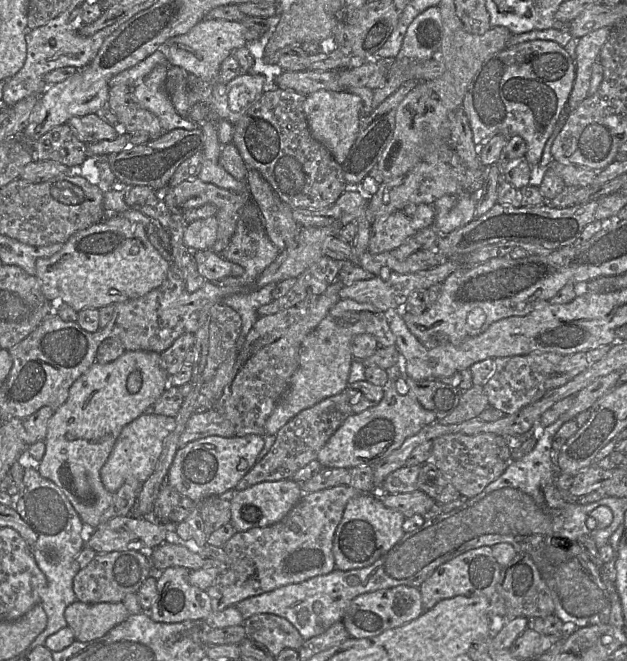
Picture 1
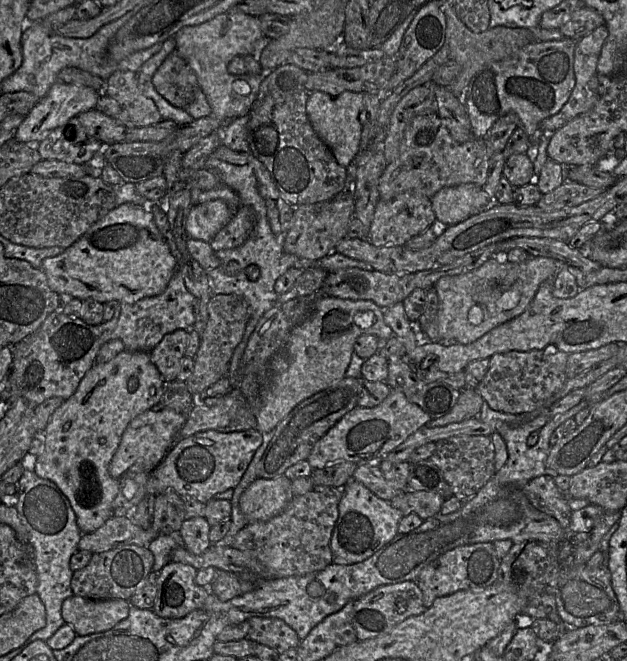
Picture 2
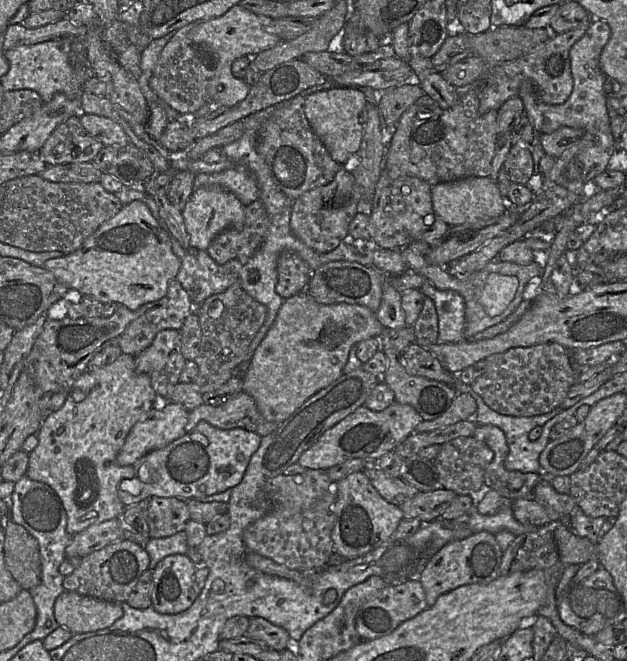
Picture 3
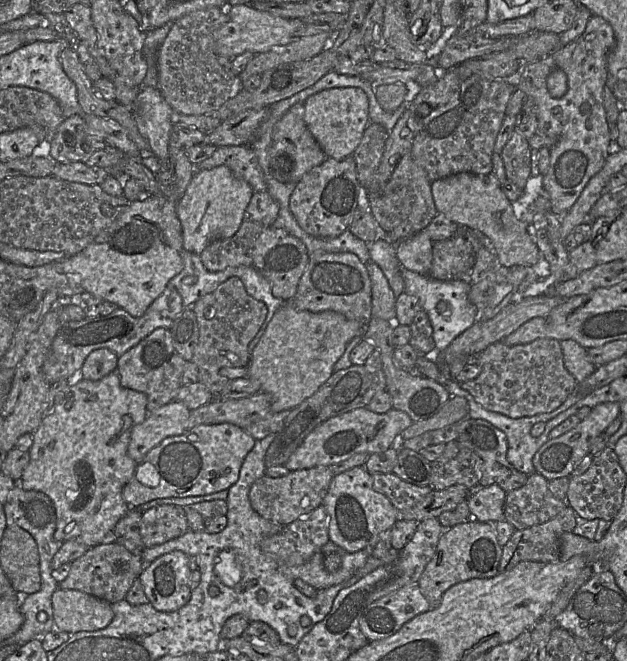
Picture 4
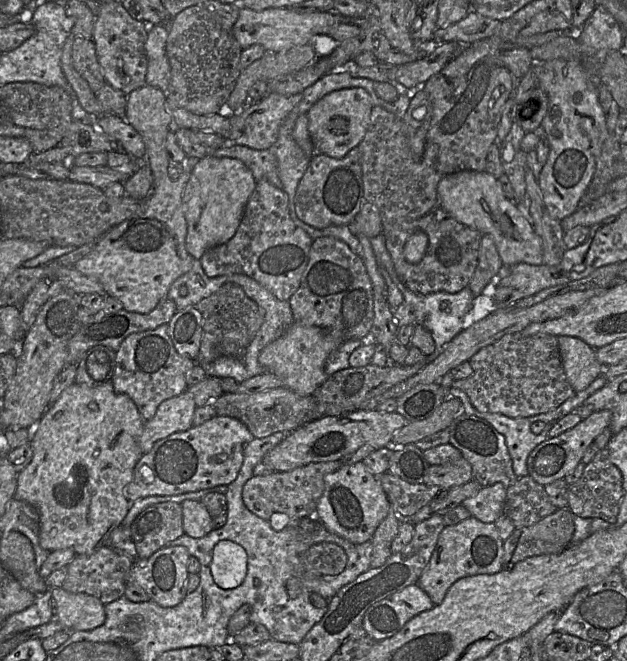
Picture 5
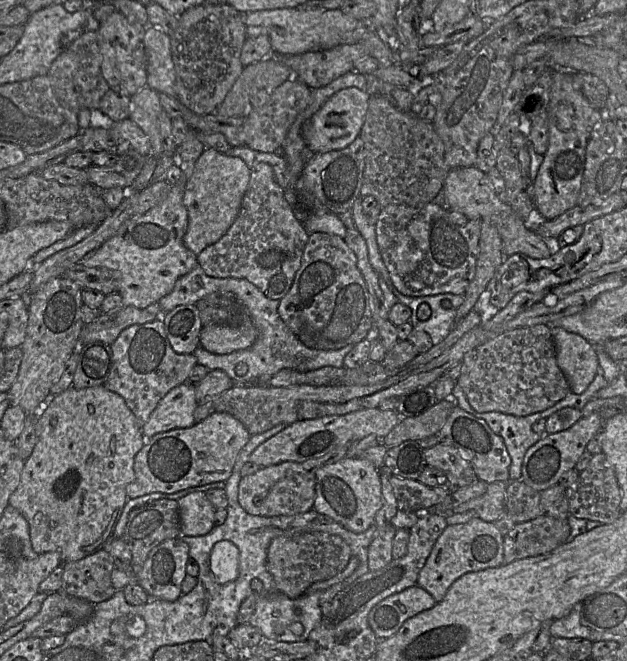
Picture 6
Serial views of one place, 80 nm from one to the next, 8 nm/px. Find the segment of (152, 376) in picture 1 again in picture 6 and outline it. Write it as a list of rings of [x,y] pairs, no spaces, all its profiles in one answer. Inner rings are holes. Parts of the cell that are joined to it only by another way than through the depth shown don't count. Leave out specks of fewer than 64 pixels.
[[[104,386],[86,389],[75,389],[71,387],[59,395],[56,395],[50,403],[45,403],[40,411],[36,413],[35,432],[37,442],[31,455],[24,463],[19,484],[9,497],[9,505],[17,509],[27,520],[29,524],[30,541],[34,552],[39,555],[46,552],[57,552],[60,554],[63,563],[83,559],[103,548],[112,538],[115,524],[128,500],[125,488],[135,480],[134,458],[145,444],[142,427],[120,395],[107,390]]]

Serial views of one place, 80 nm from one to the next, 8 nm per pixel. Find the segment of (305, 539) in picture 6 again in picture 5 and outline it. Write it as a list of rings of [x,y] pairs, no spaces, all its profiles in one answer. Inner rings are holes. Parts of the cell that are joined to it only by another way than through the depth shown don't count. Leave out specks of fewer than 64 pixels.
[[[332,542],[310,546],[298,557],[298,564],[286,582],[288,596],[296,599],[302,593],[302,581],[311,579],[333,580],[347,565],[344,549]]]

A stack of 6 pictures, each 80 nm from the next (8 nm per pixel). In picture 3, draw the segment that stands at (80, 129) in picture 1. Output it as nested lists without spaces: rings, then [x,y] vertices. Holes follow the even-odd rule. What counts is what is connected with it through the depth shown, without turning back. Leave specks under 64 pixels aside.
[[[83,113],[80,121],[86,132],[104,146],[124,147],[130,144],[124,129],[107,117]]]

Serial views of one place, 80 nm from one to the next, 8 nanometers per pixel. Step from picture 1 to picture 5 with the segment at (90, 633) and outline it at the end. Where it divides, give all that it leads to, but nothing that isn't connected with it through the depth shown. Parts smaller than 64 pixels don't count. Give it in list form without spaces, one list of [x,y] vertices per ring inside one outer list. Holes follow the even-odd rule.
[[[62,587],[50,588],[54,606],[54,619],[57,619],[65,631],[93,630],[104,624],[106,620],[104,604],[91,595],[70,593]]]

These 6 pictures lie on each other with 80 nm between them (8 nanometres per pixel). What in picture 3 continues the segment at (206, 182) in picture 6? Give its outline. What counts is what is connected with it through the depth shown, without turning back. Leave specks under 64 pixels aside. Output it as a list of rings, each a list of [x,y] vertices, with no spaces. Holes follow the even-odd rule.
[[[201,187],[192,192],[181,213],[189,236],[189,246],[205,251],[219,233],[225,230],[240,232],[243,229],[245,206],[233,193],[221,187]]]

